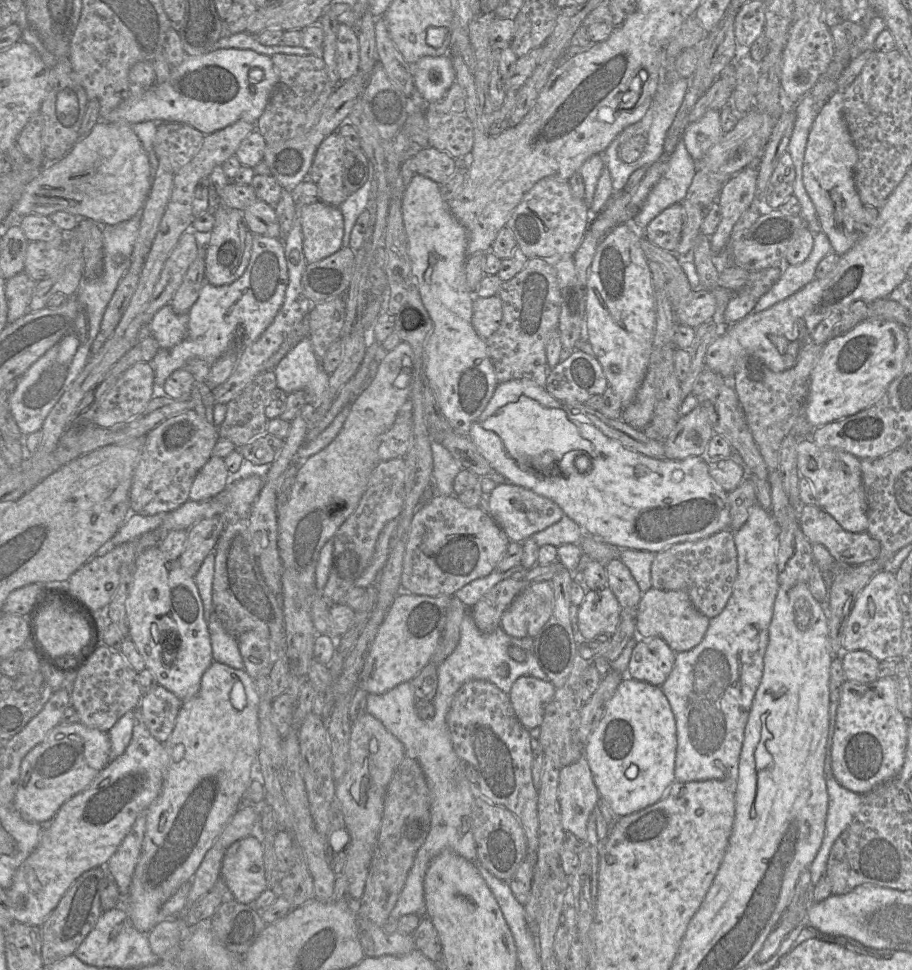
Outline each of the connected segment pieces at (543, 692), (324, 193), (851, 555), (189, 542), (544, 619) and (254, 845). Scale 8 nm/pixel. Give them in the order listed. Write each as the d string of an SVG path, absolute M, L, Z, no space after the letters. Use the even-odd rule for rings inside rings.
M521 676L512 685L509 697L520 723L527 729L540 728L546 705L556 688L549 681Z
M335 131L319 145L309 172L309 179L319 190L320 201L338 208L349 196L343 184L345 154L343 139Z
M802 505L798 510L798 521L805 537L812 544L823 545L838 564L858 565L876 559L880 554L878 540L865 532L849 532L818 505Z
M211 517L198 521L187 531L184 550L178 561L190 577L195 577L204 559L213 553L224 526L221 517Z
M551 582L526 587L501 618L500 627L510 636L534 639L550 619L554 608Z
M251 834L228 847L221 865L221 878L231 891L233 900L253 905L259 895L268 889L263 856L264 849L259 834Z

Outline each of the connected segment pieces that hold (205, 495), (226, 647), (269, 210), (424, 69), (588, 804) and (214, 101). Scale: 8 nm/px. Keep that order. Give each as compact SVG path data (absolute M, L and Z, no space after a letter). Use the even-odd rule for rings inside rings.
M212 455L196 475L189 500L204 501L217 496L227 488L231 478L224 459Z
M214 611L210 614L207 627L210 634L213 660L234 669L244 670L237 639L225 630Z
M257 199L243 211L245 223L252 234L280 238L281 230L274 207Z
M449 54L421 57L413 65L413 76L415 87L426 103L442 99L456 79Z
M585 756L575 763L560 769L558 799L563 829L566 832L572 832L581 841L586 840L588 819L598 805L600 794L593 781L593 776Z
M248 49L211 50L204 55L185 57L179 66L172 68L165 82L153 85L141 96L128 98L101 121L130 125L146 121L178 122L208 135L238 120L256 125L277 85L278 75L271 56ZM257 70L263 72L263 78L251 81Z

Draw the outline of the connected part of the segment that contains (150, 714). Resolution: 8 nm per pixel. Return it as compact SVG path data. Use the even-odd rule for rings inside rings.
M161 685L143 694L139 706L150 733L165 743L172 733L182 700Z

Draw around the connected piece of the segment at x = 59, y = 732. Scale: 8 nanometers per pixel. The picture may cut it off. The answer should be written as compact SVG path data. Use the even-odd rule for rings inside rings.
M80 722L72 724L58 724L55 726L46 736L46 738L40 743L37 744L30 752L24 757L21 767L20 767L20 779L18 788L16 791L14 799L14 807L18 810L22 818L27 821L39 823L42 825L47 825L56 815L60 807L71 797L83 791L88 785L95 779L95 777L107 766L110 762L110 739L108 732L103 732L101 730L90 728L83 725ZM41 781L44 783L44 788L37 788L36 782Z

